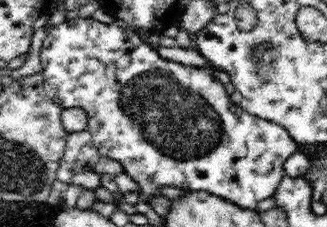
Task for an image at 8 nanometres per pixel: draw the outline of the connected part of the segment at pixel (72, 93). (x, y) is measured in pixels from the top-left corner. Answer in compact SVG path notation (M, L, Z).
M92 16L87 19L81 17L71 20L65 19L64 22L48 29L42 43L40 60L47 98L58 103L63 109L82 108L86 111L88 115L87 131L92 135L94 146L99 150L100 156L107 156L122 164L123 172L138 184L138 195L143 202L148 202L146 198L149 196L158 197L160 188L175 186L185 190L205 190L238 206L255 210L258 202L275 193L282 177L285 176L283 164L286 159L290 158L295 152L300 152L300 144L291 137L290 132L285 127L255 117L246 112L246 109L243 109L240 104L234 103L230 99L230 95L226 93L222 82L214 76L215 69L213 66L198 68L166 60L157 53L155 48L144 43L134 31L118 27L113 22L110 24L102 23L93 19Z

